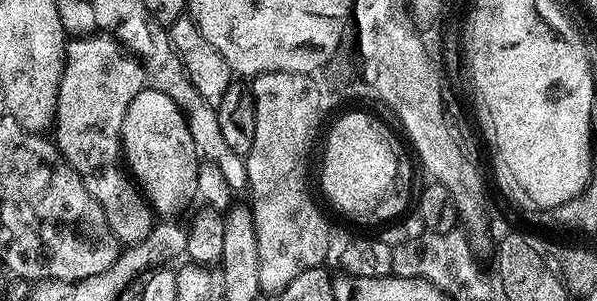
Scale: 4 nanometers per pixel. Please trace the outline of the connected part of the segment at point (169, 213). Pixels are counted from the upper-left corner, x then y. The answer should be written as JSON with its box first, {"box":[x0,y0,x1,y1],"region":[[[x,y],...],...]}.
{"box":[117,94,201,229],"region":[[[135,94],[129,105],[125,105],[125,114],[117,129],[117,149],[125,178],[135,188],[142,214],[151,215],[159,229],[169,229],[186,220],[201,194],[197,181],[199,158],[189,133],[185,133],[166,100]]]}

